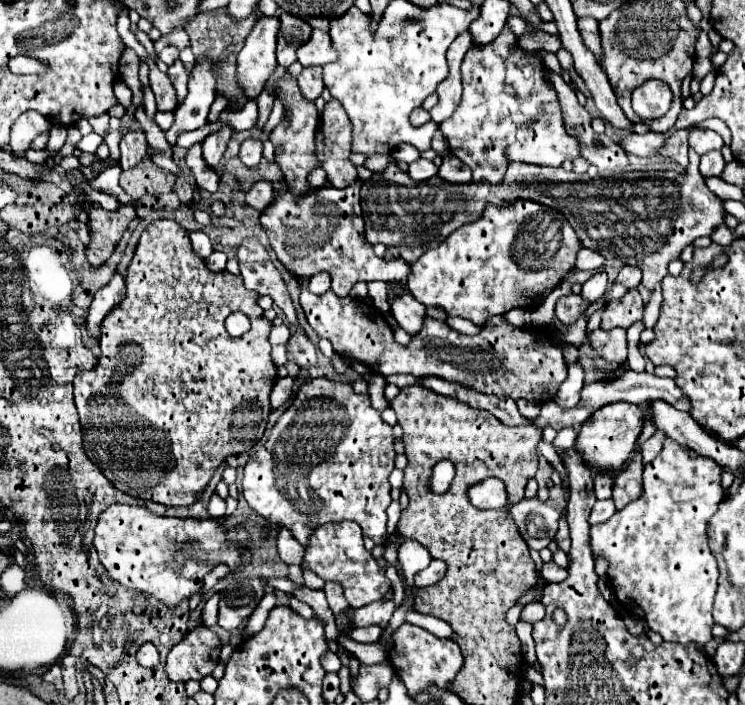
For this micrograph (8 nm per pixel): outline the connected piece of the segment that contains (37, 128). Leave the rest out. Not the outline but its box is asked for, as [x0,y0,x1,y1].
[11,110,51,158]

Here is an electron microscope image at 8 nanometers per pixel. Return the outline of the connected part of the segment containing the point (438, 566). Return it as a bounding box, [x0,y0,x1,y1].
[415,560,447,588]

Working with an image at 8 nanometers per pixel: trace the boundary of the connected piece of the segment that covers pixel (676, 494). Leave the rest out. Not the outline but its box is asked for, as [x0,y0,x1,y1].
[591,438,723,644]

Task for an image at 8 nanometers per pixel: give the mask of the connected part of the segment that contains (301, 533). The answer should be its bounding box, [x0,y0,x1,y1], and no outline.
[243,382,395,546]

